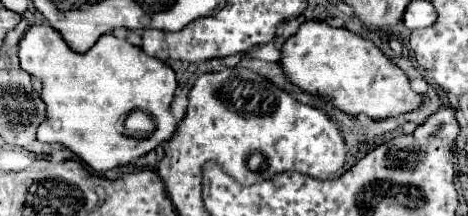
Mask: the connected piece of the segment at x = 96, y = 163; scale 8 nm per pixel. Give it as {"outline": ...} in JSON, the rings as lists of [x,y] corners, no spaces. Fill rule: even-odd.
{"outline":[[[33,25],[27,29],[23,39],[19,41],[17,57],[19,57],[21,69],[41,79],[43,83],[41,99],[47,105],[47,119],[45,123],[39,125],[37,139],[43,143],[65,145],[97,173],[103,173],[115,167],[125,167],[133,159],[147,155],[157,145],[169,141],[177,133],[177,121],[171,113],[171,101],[173,101],[173,93],[177,87],[175,71],[163,61],[147,57],[147,53],[143,53],[141,47],[135,47],[125,39],[117,39],[115,35],[103,35],[87,53],[81,55],[81,53],[71,51],[69,45],[61,39],[61,35],[53,27]],[[135,109],[147,113],[153,119],[155,129],[151,133],[131,133],[129,135],[125,131],[125,119]]]}

